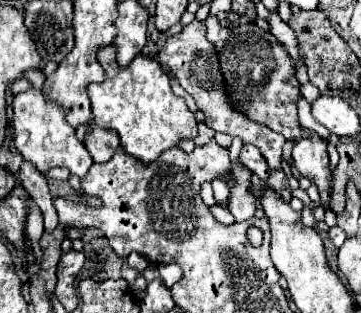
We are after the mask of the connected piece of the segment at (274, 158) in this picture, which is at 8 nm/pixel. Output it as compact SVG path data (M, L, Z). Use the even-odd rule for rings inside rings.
M195 20L187 26L183 26L183 30L179 34L167 38L163 48L159 50L157 58L159 58L161 66L167 66L171 72L175 72L179 84L195 98L199 110L205 112L205 124L209 128L213 128L215 132L225 132L229 136L237 136L237 138L241 138L243 144L257 146L259 152L263 154L263 158L267 160L269 170L279 170L281 148L285 144L285 138L281 134L273 132L271 128L245 118L245 114L239 114L239 110L235 110L231 106L231 102L227 102L227 90L223 90L223 76L221 76L221 68L219 68L219 58L215 54L215 46L205 36L203 22Z

